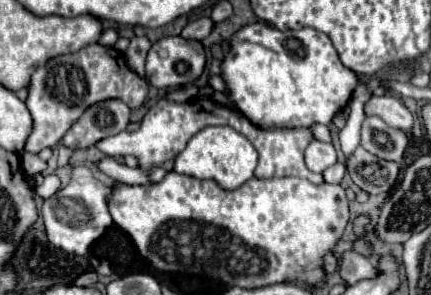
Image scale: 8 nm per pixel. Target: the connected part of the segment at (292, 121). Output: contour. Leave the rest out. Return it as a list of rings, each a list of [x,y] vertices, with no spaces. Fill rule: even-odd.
[[[255,22],[241,28],[231,38],[231,50],[223,60],[221,68],[223,80],[231,92],[231,100],[253,124],[259,124],[263,128],[301,128],[301,126],[307,128],[315,122],[329,124],[335,112],[349,104],[349,98],[355,86],[359,84],[357,76],[341,64],[327,34],[321,34],[315,28],[281,32],[267,22]],[[299,50],[303,50],[303,56],[297,56]]]

